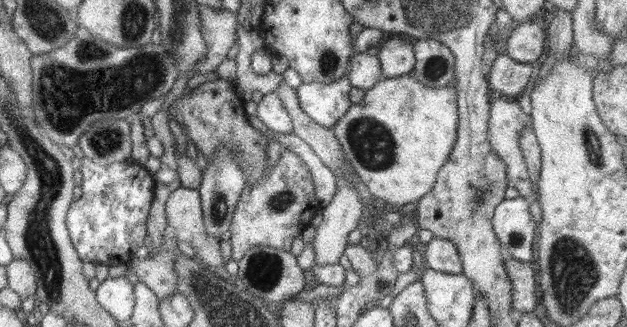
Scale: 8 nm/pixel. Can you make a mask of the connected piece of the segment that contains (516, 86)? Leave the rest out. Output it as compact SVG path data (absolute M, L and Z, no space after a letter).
M507 54L498 55L489 68L488 84L503 96L518 97L527 87L532 71L531 64L519 63Z

